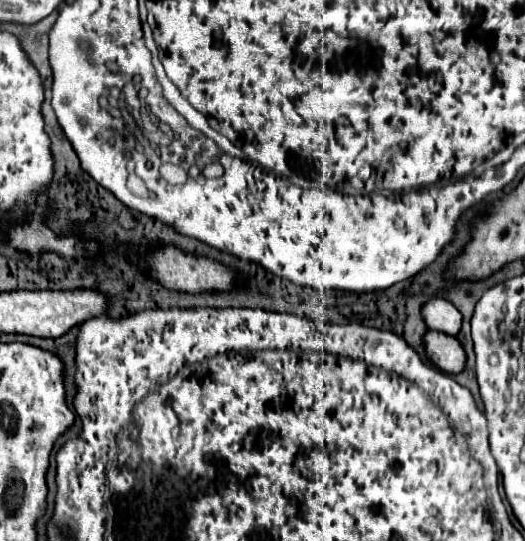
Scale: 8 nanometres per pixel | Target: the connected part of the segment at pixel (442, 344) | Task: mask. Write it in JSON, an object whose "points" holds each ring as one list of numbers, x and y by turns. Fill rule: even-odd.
{"points":[[428,329,424,333,424,351,428,359,444,373,460,373,464,369,466,353,460,341,452,335]]}

